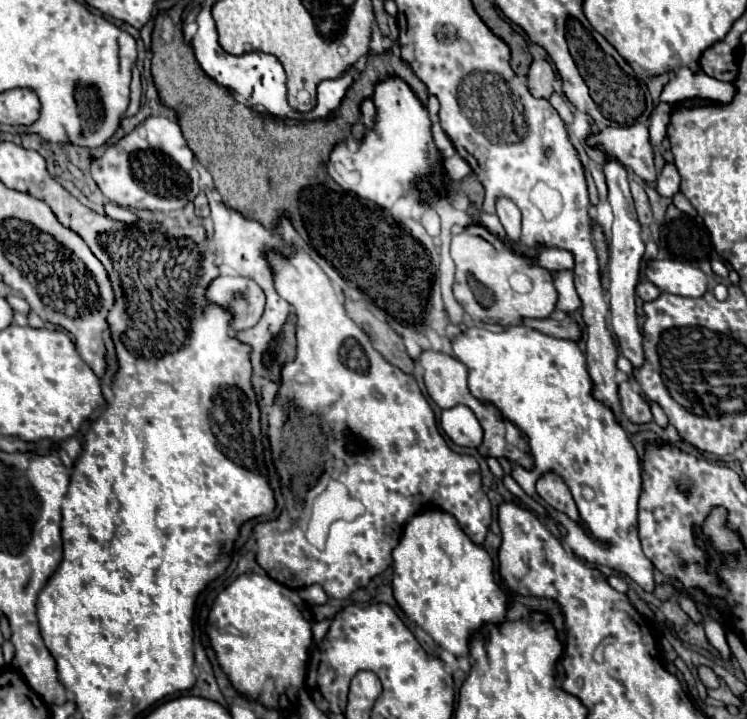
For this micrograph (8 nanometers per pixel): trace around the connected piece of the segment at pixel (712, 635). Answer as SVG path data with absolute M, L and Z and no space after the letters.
M705 616L705 622L703 622L703 628L705 628L705 634L707 634L707 640L709 644L721 654L723 660L731 660L731 650L729 650L729 644L727 644L727 636L725 636L725 630L719 622L715 622L713 618Z

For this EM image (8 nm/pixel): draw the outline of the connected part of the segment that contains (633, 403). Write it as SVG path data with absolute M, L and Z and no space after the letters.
M625 380L625 382L619 384L619 398L621 398L621 408L623 408L623 412L627 414L627 418L629 418L631 422L635 422L635 424L645 424L645 422L651 420L651 410L649 410L647 400L631 388L629 380Z

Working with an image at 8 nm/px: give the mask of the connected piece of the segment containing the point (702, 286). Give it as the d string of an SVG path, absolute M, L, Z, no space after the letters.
M647 260L645 276L659 290L669 294L699 298L707 292L707 276L681 260Z

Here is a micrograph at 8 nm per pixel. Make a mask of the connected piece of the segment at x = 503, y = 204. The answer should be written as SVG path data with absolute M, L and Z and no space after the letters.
M497 198L497 216L511 240L519 240L521 234L521 212L509 198Z

